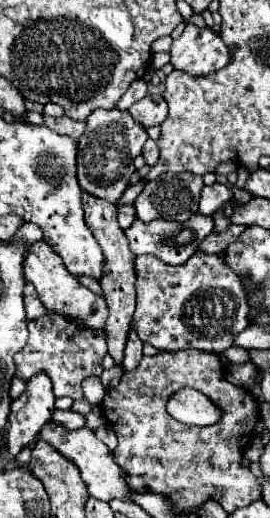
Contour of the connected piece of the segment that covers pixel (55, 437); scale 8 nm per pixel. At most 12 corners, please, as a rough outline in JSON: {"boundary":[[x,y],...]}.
{"boundary":[[46,422],[38,440],[72,460],[96,500],[130,500],[112,452],[88,426]]}

